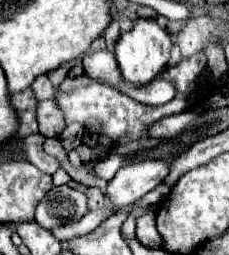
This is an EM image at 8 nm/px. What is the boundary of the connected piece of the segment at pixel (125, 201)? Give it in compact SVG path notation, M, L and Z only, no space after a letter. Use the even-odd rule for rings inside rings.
M141 160L121 166L107 186L111 206L119 210L135 204L167 178L169 166L167 160Z

